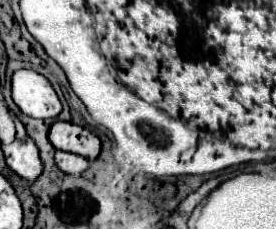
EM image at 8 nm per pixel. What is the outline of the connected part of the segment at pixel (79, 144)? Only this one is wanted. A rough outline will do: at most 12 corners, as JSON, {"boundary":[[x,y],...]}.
{"boundary":[[53,122],[49,140],[57,150],[95,160],[101,140],[73,122]]}

